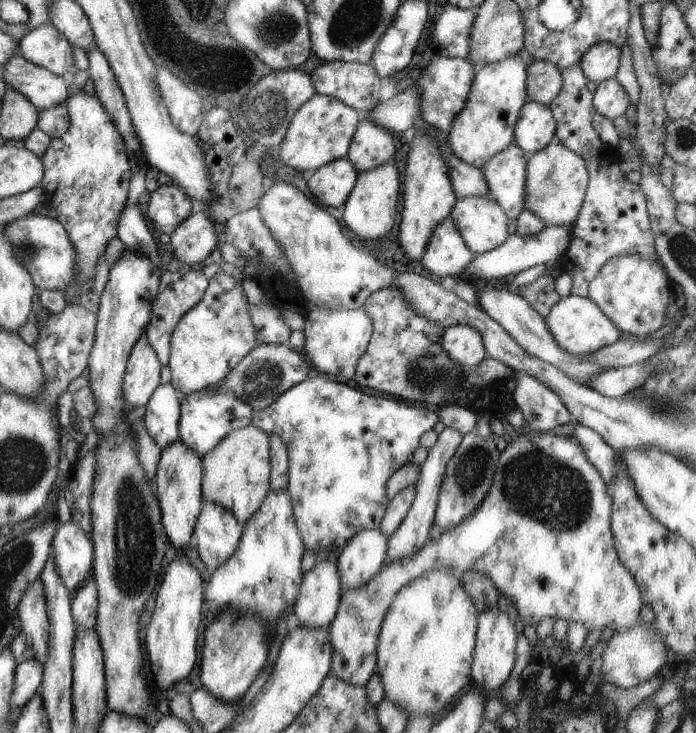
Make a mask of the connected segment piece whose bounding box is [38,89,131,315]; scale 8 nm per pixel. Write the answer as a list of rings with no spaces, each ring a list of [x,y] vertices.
[[[81,89],[64,102],[68,110],[67,130],[50,143],[40,157],[44,171],[39,182],[45,201],[57,213],[56,219],[65,229],[74,249],[74,275],[64,291],[41,291],[40,306],[49,314],[59,314],[67,305],[90,294],[90,282],[97,259],[109,240],[117,234],[118,216],[126,204],[131,171],[123,138],[110,116],[103,110],[95,94],[87,96]]]

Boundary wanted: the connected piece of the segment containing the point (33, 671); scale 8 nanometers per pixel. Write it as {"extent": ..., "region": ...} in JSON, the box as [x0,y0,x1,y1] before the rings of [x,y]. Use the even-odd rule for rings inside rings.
{"extent":[10,659,43,706],"region":[[[23,659],[14,668],[13,690],[10,696],[10,706],[22,706],[31,696],[38,692],[42,681],[43,664],[38,660]]]}

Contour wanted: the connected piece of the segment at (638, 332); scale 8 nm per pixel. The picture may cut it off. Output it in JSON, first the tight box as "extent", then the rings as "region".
{"extent":[587,253,672,336],"region":[[[627,253],[611,257],[591,279],[587,298],[620,330],[623,336],[645,336],[659,328],[672,282],[658,260],[639,259]]]}

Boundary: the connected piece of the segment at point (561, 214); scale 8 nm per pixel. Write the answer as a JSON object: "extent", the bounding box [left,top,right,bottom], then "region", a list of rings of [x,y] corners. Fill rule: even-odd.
{"extent":[523,141,588,226],"region":[[[553,141],[528,156],[523,209],[541,219],[546,226],[572,225],[580,211],[587,183],[588,172],[583,159],[576,152]]]}

